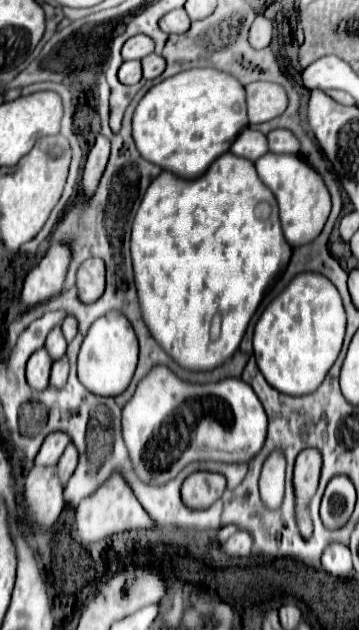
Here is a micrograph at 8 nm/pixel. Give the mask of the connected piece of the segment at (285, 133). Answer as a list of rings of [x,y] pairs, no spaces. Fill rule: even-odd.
[[[272,130],[266,138],[268,138],[270,152],[276,152],[276,154],[282,154],[282,152],[296,154],[300,148],[296,136],[290,130]]]

